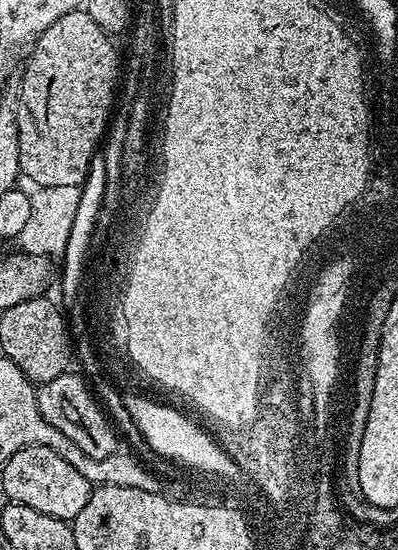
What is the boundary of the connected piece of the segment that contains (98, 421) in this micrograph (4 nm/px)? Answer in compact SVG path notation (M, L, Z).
M66 373L42 384L37 391L37 405L41 417L45 417L45 421L49 421L53 429L65 433L65 437L69 437L69 441L73 441L73 445L77 445L81 453L100 459L120 450L121 435L82 374Z

